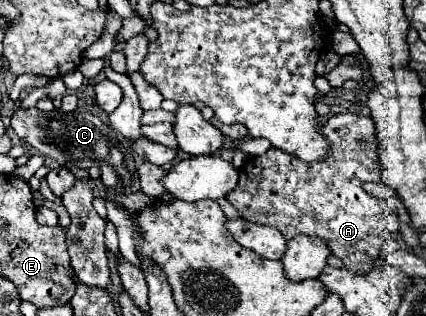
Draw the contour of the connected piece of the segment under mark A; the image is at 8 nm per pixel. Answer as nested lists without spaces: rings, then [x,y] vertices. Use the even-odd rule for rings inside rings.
[[[343,112],[343,114],[333,114],[323,124],[323,134],[327,142],[331,142],[331,150],[327,152],[327,158],[323,158],[323,162],[303,162],[291,154],[283,154],[283,150],[273,150],[273,148],[269,148],[261,156],[247,156],[243,166],[239,168],[239,184],[231,194],[227,194],[227,200],[239,210],[241,218],[253,224],[273,226],[287,240],[299,234],[319,236],[327,240],[331,252],[343,260],[347,270],[355,274],[367,274],[373,268],[375,260],[381,256],[381,246],[387,240],[399,236],[397,210],[389,202],[371,196],[363,190],[363,182],[367,180],[381,182],[381,174],[383,174],[379,166],[379,138],[375,138],[375,124],[371,122],[369,116]],[[359,136],[371,136],[371,142],[361,144]]]

